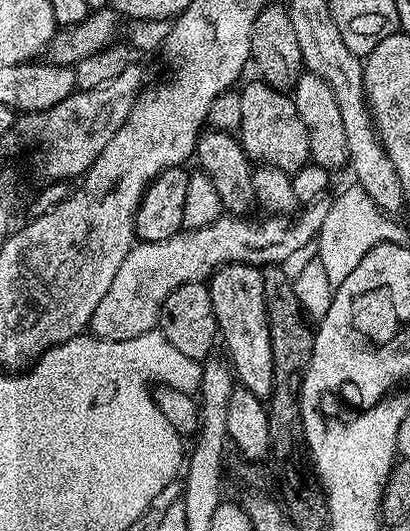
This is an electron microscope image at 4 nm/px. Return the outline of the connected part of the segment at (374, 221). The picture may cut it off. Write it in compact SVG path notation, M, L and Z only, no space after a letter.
M358 186L345 189L336 200L330 201L329 214L325 214L325 222L317 237L317 258L324 264L332 286L345 282L373 246L392 239L391 224L386 219L390 220L383 209L378 208L373 198Z

